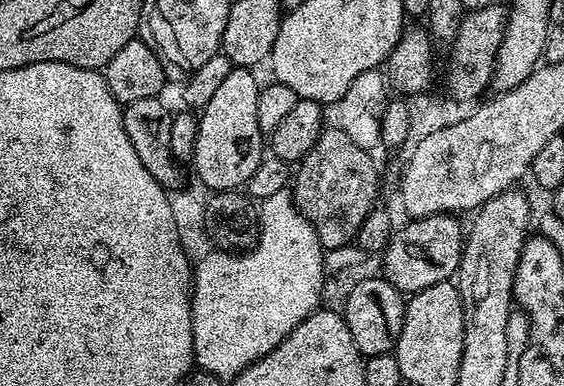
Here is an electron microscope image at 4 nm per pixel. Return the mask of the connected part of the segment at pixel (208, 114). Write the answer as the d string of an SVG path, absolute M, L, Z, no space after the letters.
M233 67L230 73L226 73L226 78L223 79L220 88L214 92L214 97L210 97L210 101L207 105L202 108L199 112L198 118L200 124L198 125L198 141L194 145L194 157L191 159L191 166L196 166L195 177L201 184L206 186L209 192L215 193L218 191L235 191L237 189L243 188L248 182L248 178L254 173L254 169L258 169L260 160L265 158L266 155L266 135L265 132L261 131L258 125L258 93L262 86L261 80L256 80L257 72L255 70L249 69L247 67Z

